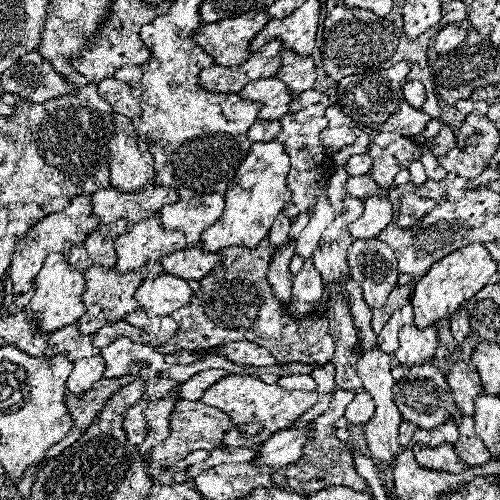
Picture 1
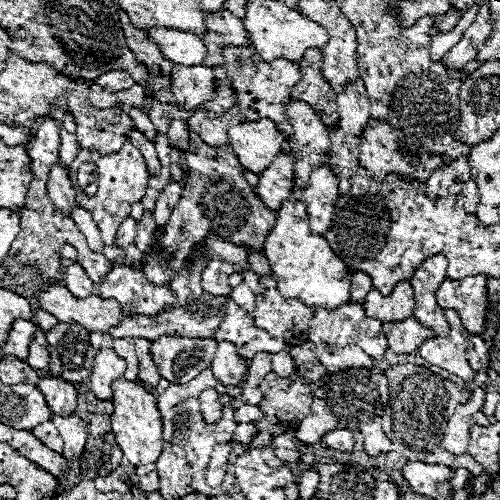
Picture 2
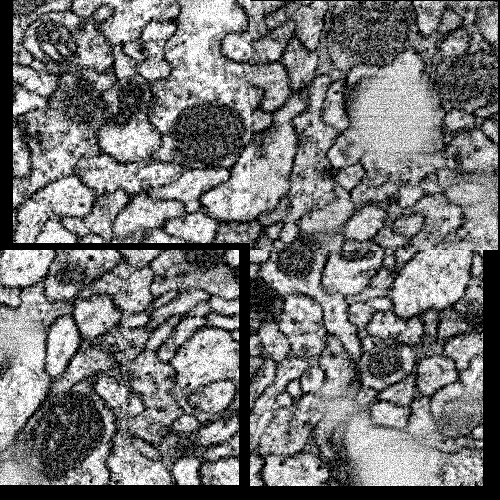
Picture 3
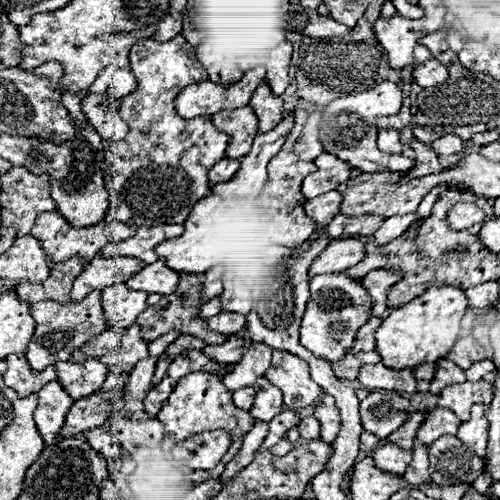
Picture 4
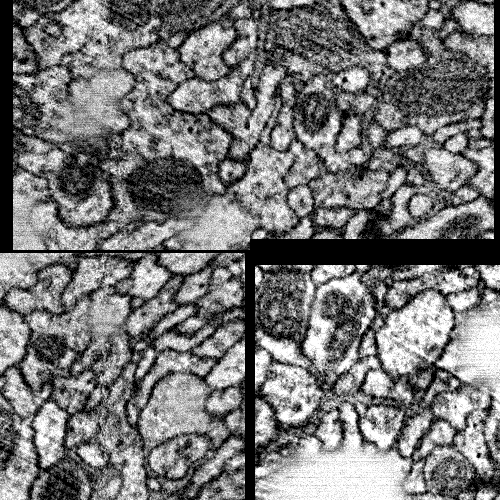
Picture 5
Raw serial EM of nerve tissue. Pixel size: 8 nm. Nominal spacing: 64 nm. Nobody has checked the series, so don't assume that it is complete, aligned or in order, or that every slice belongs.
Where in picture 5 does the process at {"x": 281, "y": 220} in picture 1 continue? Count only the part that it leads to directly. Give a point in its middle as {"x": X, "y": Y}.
{"x": 196, "y": 285}

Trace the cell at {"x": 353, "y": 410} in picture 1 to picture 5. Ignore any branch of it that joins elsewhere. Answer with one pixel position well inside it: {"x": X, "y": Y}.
{"x": 309, "y": 448}

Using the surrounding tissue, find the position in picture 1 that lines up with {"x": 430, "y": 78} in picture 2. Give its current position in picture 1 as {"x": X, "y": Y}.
{"x": 44, "y": 137}

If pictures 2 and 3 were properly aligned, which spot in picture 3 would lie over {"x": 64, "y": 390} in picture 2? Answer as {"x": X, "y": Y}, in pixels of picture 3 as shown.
{"x": 425, "y": 366}

